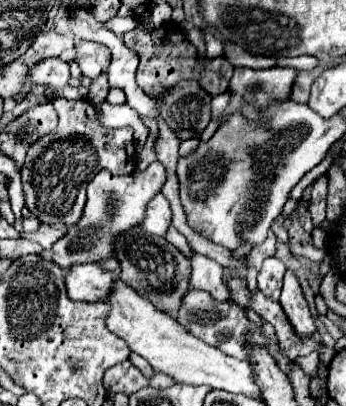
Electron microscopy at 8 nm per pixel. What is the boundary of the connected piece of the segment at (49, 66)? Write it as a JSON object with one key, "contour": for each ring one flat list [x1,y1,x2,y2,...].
{"contour":[[48,58,48,60,42,60,38,62,32,72,30,72,30,78,28,82,24,84,22,92,16,96,18,100,36,84,48,84,48,86,54,86,54,88,64,88,70,80,70,70,68,70,68,62,62,62,60,58]]}

